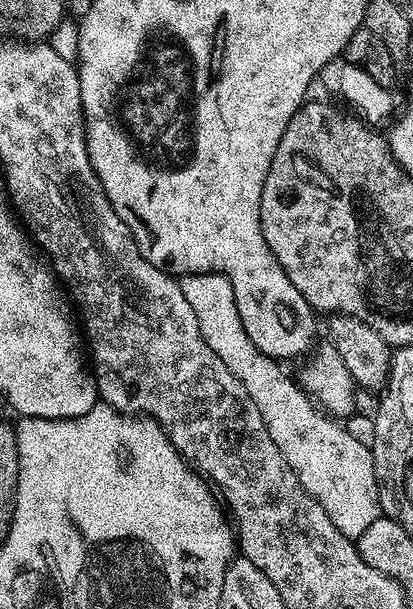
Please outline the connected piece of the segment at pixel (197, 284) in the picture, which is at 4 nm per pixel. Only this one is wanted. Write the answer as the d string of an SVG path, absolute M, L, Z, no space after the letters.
M197 272L191 276L181 277L180 283L184 290L184 298L188 298L188 306L192 306L192 311L200 322L200 334L204 342L208 342L208 346L212 346L212 354L216 354L216 358L220 358L220 362L224 362L224 366L228 366L228 370L232 370L232 374L236 374L236 378L242 380L244 390L248 390L252 402L256 402L264 418L268 434L272 434L272 442L276 442L280 454L284 454L284 462L292 466L300 486L304 486L304 490L308 490L308 494L312 494L312 498L316 498L316 502L324 506L324 512L328 514L328 518L332 518L332 526L336 526L340 534L351 538L364 534L364 530L368 530L368 526L372 526L372 522L376 522L380 515L378 479L369 444L360 442L360 438L352 438L345 423L337 424L332 417L325 416L306 397L305 390L282 369L285 367L272 357L265 356L254 345L252 338L248 338L244 322L240 318L240 310L236 306L236 294L228 277L220 272Z

